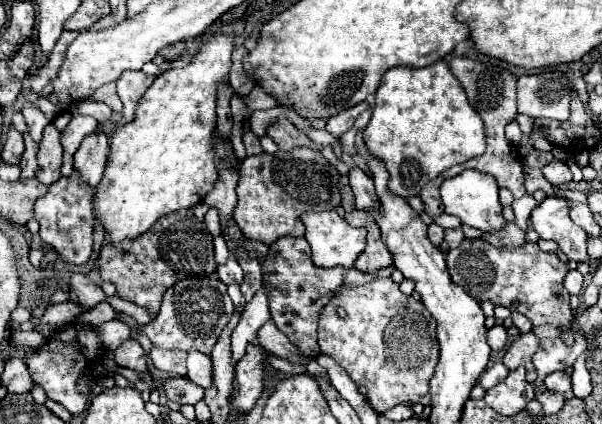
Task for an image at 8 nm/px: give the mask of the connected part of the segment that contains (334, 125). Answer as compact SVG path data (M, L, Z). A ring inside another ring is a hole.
M359 103L359 105L351 107L351 109L347 109L347 111L341 111L339 115L335 115L335 117L331 117L331 119L327 121L327 127L325 127L325 129L327 129L333 137L341 137L345 131L349 131L349 129L353 127L355 119L357 119L367 107L369 107L367 103Z

